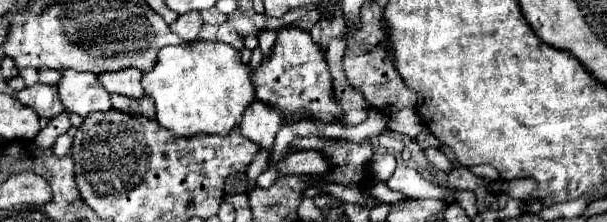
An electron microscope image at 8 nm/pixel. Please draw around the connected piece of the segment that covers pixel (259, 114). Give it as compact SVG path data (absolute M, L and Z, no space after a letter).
M255 100L255 104L251 104L251 108L247 108L247 112L243 116L243 124L239 128L245 138L255 142L261 150L271 152L275 136L281 126L283 126L283 118L279 116L279 112L275 108L271 110L271 106Z

